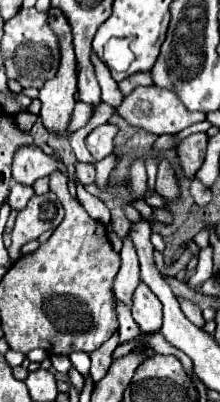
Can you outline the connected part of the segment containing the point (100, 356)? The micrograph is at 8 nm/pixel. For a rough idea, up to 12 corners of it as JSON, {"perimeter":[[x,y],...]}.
{"perimeter":[[114,334],[104,342],[92,358],[92,380],[100,382],[112,364],[112,352],[116,350]]}

